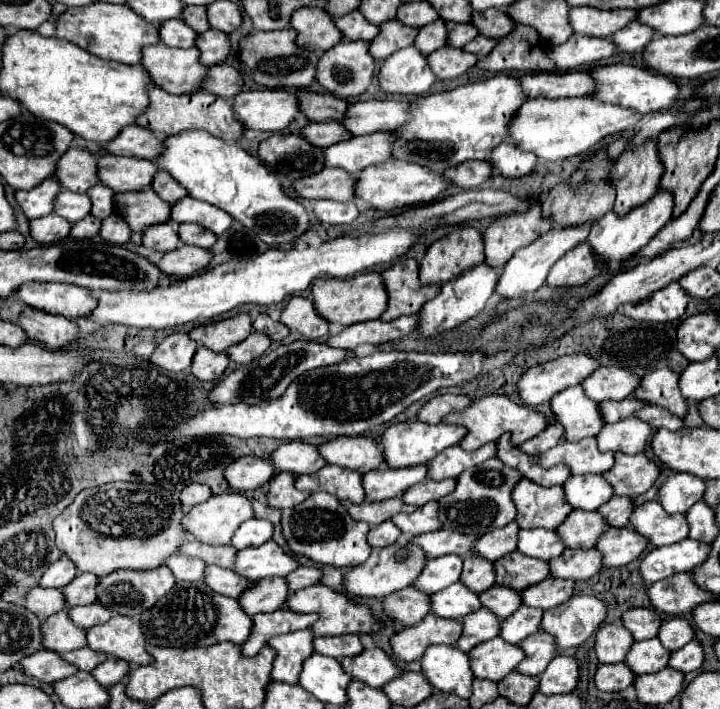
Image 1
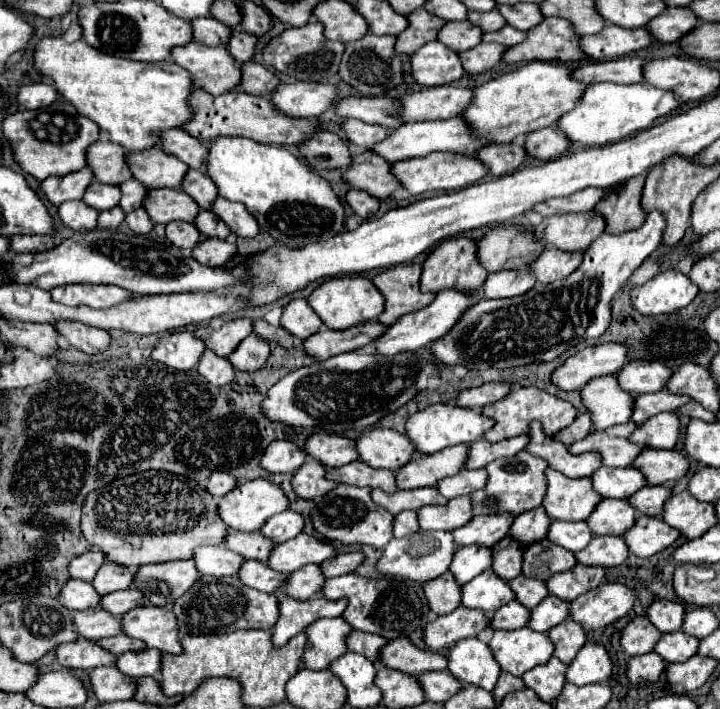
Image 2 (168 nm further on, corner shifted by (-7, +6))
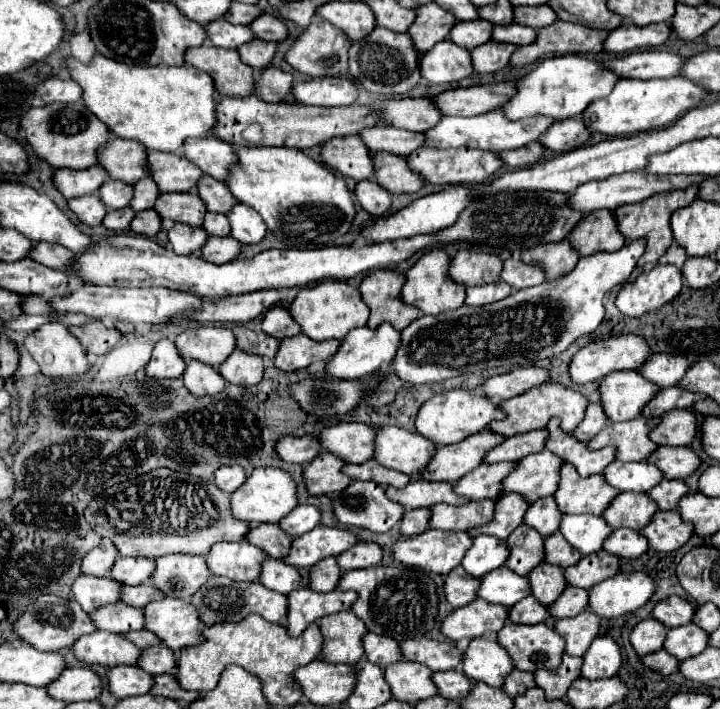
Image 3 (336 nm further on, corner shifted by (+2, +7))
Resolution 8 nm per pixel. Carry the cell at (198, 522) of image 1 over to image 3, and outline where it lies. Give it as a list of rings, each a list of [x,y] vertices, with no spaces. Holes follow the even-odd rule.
[[[260,467],[248,477],[248,481],[232,493],[232,513],[250,523],[278,523],[298,505],[298,489],[292,475],[284,469],[274,467]]]

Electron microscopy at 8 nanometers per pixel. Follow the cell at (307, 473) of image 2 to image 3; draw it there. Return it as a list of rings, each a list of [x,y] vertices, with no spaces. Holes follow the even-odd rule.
[[[320,453],[304,471],[306,487],[312,495],[334,495],[346,489],[352,479],[342,473],[346,465],[344,459],[334,457],[332,453]]]

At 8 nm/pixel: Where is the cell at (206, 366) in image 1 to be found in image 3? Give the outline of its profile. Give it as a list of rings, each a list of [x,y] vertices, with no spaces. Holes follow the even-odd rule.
[[[188,361],[184,371],[184,387],[194,397],[206,397],[206,395],[222,393],[226,381],[210,365],[204,365],[200,361]]]

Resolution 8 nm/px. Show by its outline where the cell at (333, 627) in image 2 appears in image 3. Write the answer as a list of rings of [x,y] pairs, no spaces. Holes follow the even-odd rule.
[[[340,611],[320,621],[324,633],[324,649],[320,659],[328,663],[358,663],[364,657],[362,637],[368,633],[362,619],[352,611]]]

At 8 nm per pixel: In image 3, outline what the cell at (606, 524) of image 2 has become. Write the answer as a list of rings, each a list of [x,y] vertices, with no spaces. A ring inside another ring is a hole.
[[[620,493],[602,517],[612,525],[612,529],[630,527],[640,531],[652,521],[656,511],[658,505],[648,493]]]

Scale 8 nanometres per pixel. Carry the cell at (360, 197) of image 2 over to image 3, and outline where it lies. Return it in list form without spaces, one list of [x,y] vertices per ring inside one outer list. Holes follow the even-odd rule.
[[[360,181],[356,185],[356,197],[358,203],[374,217],[386,215],[392,205],[392,195],[374,181]]]

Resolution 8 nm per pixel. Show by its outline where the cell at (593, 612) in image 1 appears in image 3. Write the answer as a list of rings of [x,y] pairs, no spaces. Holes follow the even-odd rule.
[[[618,573],[590,589],[590,611],[600,617],[620,617],[634,613],[656,593],[656,581],[644,573]]]

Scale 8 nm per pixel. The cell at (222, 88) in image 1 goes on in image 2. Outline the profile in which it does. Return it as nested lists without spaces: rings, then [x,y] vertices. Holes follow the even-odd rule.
[[[249,60],[241,64],[241,82],[239,82],[239,90],[249,92],[249,94],[263,94],[269,96],[271,90],[275,90],[275,86],[279,84],[277,76],[263,68],[261,64]]]

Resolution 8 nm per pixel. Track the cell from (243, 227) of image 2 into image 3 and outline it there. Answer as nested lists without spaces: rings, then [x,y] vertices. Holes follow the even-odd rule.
[[[238,203],[228,213],[228,221],[232,225],[232,237],[242,241],[244,245],[260,243],[268,231],[264,225],[264,219],[252,207],[248,207],[244,203]]]

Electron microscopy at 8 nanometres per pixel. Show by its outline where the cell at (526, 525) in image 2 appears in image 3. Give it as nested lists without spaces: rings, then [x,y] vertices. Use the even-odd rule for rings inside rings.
[[[544,497],[540,501],[534,501],[524,515],[524,523],[532,525],[536,531],[540,531],[544,537],[552,535],[558,531],[560,521],[562,521],[562,511],[558,509],[554,497]]]

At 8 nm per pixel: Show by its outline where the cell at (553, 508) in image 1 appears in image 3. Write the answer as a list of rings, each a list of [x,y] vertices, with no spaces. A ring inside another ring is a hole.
[[[566,463],[560,469],[560,489],[556,491],[556,503],[560,505],[560,511],[570,515],[580,513],[592,513],[602,515],[602,511],[612,503],[620,491],[616,491],[612,485],[606,483],[602,475],[592,475],[582,479],[578,471]]]

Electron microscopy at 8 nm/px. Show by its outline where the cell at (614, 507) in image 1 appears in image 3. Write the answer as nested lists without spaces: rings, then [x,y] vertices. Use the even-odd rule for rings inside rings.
[[[664,479],[660,485],[656,485],[656,489],[650,491],[652,499],[658,501],[660,509],[676,509],[678,507],[678,501],[688,495],[690,489],[684,481],[670,481],[670,479]]]

